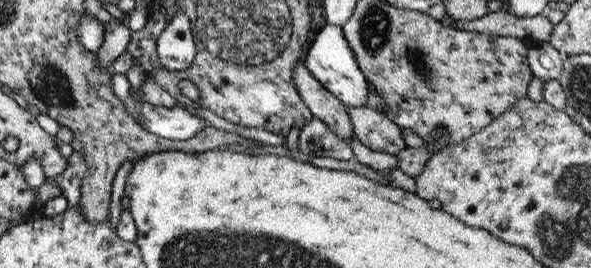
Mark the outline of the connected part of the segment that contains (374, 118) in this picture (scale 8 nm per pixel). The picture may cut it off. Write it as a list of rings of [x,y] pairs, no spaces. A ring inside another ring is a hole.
[[[346,106],[352,132],[358,140],[374,152],[396,156],[407,151],[400,128],[383,112],[366,106]]]

